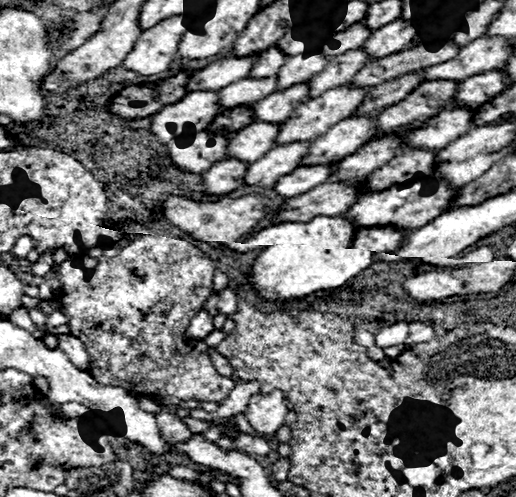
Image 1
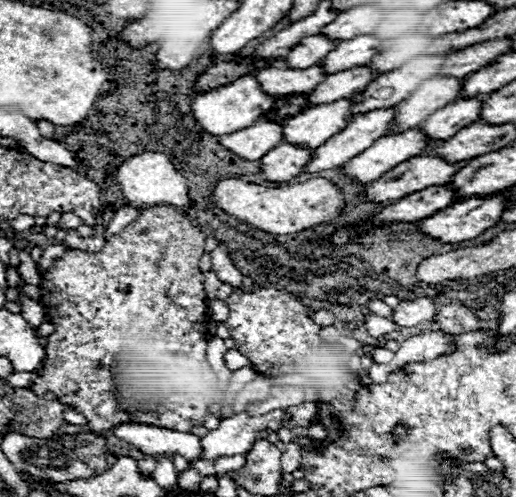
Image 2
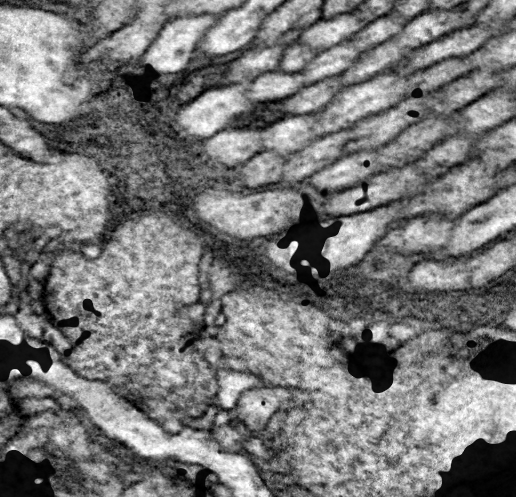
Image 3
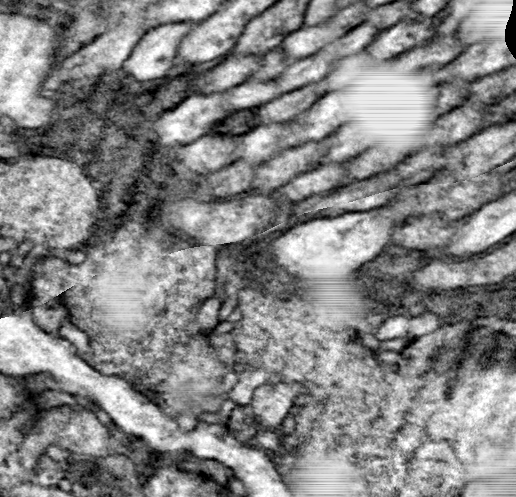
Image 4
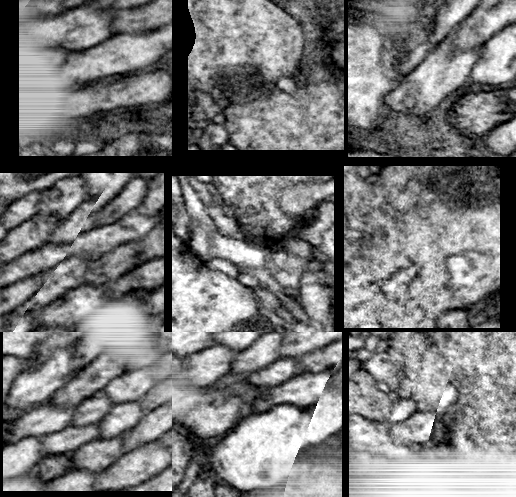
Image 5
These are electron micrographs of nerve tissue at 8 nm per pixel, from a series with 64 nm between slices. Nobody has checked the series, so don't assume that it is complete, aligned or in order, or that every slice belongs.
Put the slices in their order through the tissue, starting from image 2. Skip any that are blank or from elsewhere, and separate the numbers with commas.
2, 3, 4, 1, 5

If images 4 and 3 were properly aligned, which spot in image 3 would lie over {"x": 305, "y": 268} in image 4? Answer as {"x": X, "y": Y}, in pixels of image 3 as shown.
{"x": 289, "y": 273}

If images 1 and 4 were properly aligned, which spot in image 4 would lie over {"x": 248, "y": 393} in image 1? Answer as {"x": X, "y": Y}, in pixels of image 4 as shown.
{"x": 251, "y": 386}

